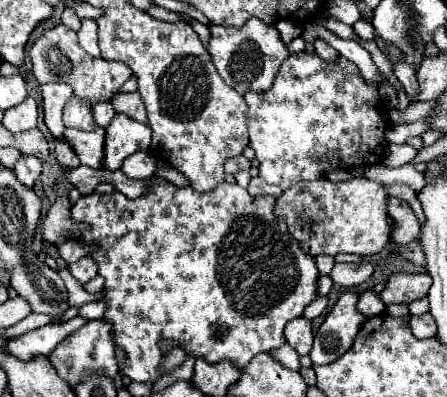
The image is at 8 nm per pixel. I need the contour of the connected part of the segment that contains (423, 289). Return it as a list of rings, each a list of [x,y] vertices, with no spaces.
[[[393,273],[381,293],[385,305],[389,303],[411,303],[427,295],[431,277],[427,273]]]

